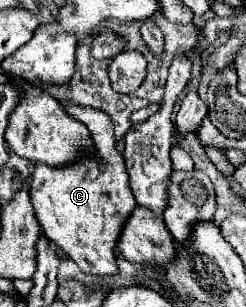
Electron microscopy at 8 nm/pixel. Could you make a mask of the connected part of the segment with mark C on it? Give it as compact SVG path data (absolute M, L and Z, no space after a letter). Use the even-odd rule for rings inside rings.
M60 100L60 104L70 116L88 126L96 156L86 156L60 168L34 164L34 172L30 178L30 198L38 222L42 226L42 232L46 232L46 236L58 248L62 248L62 252L70 256L84 274L118 274L114 246L122 224L136 206L136 200L128 186L128 172L122 154L116 150L114 124L110 116L102 110L68 104L64 100Z

